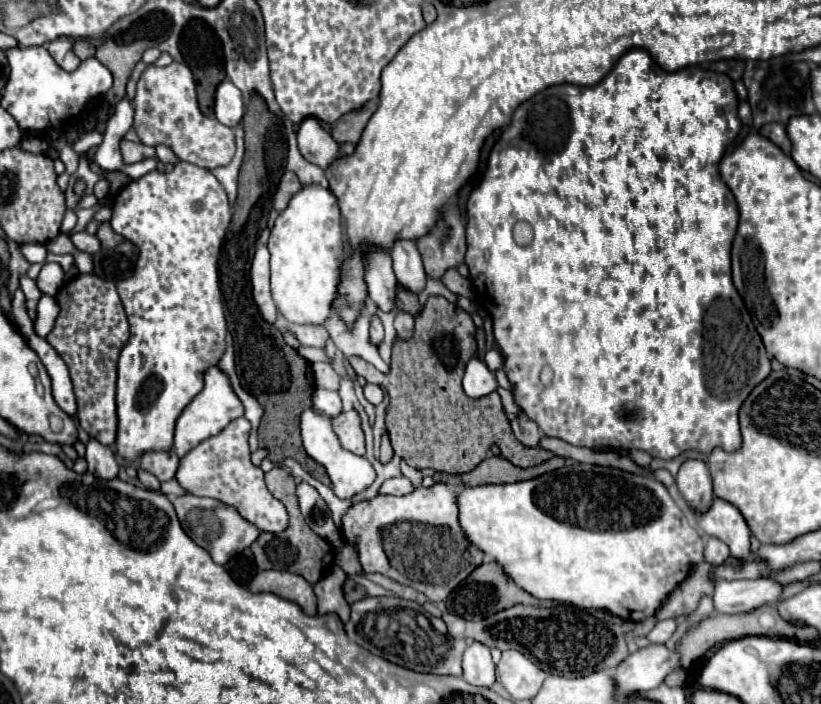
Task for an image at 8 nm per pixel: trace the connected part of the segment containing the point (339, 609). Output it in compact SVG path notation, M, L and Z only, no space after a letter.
M333 566L321 580L315 584L315 594L319 600L319 614L329 614L335 612L343 622L349 620L349 604L343 596L343 582L347 574L339 568Z

